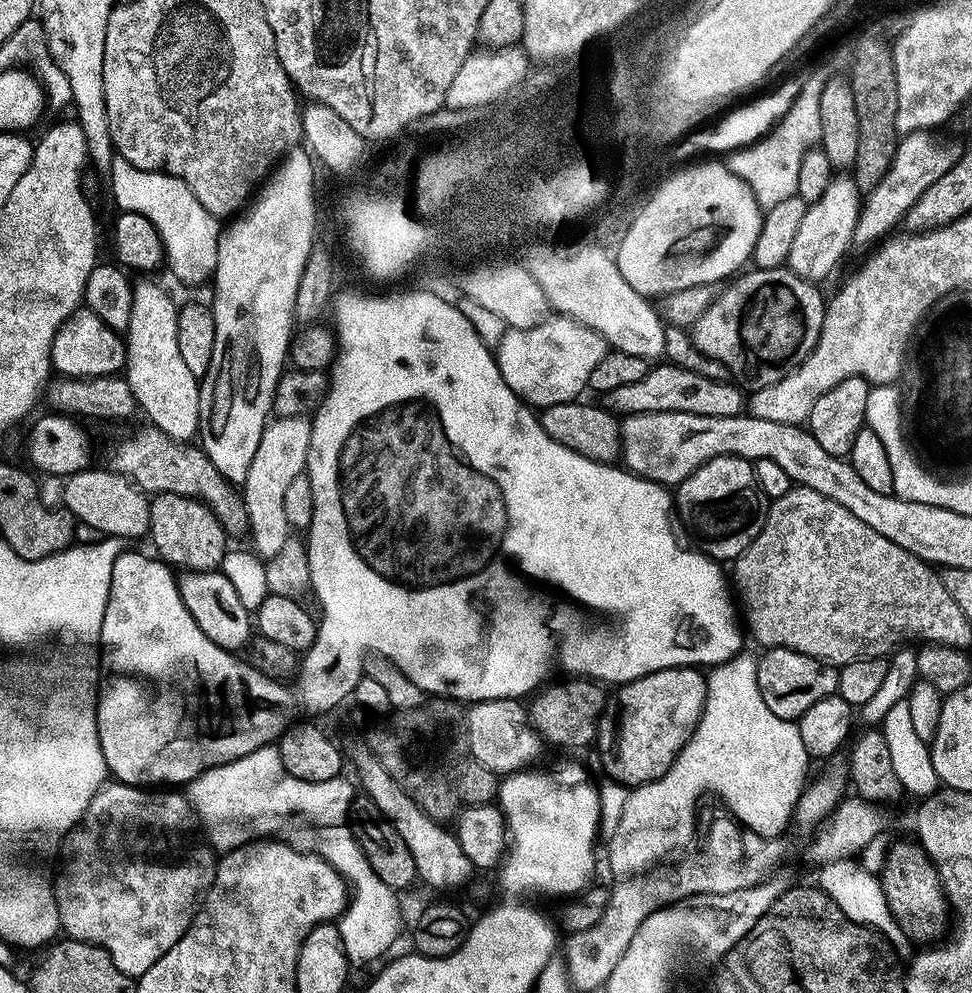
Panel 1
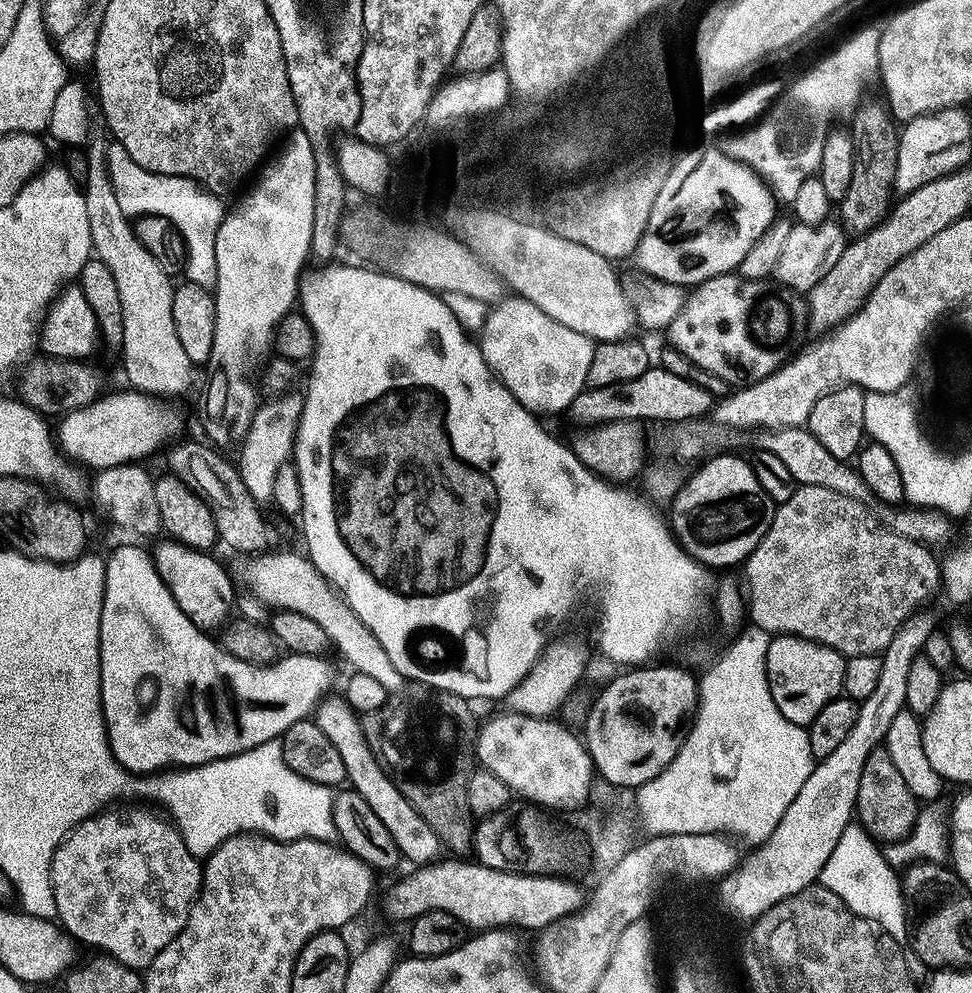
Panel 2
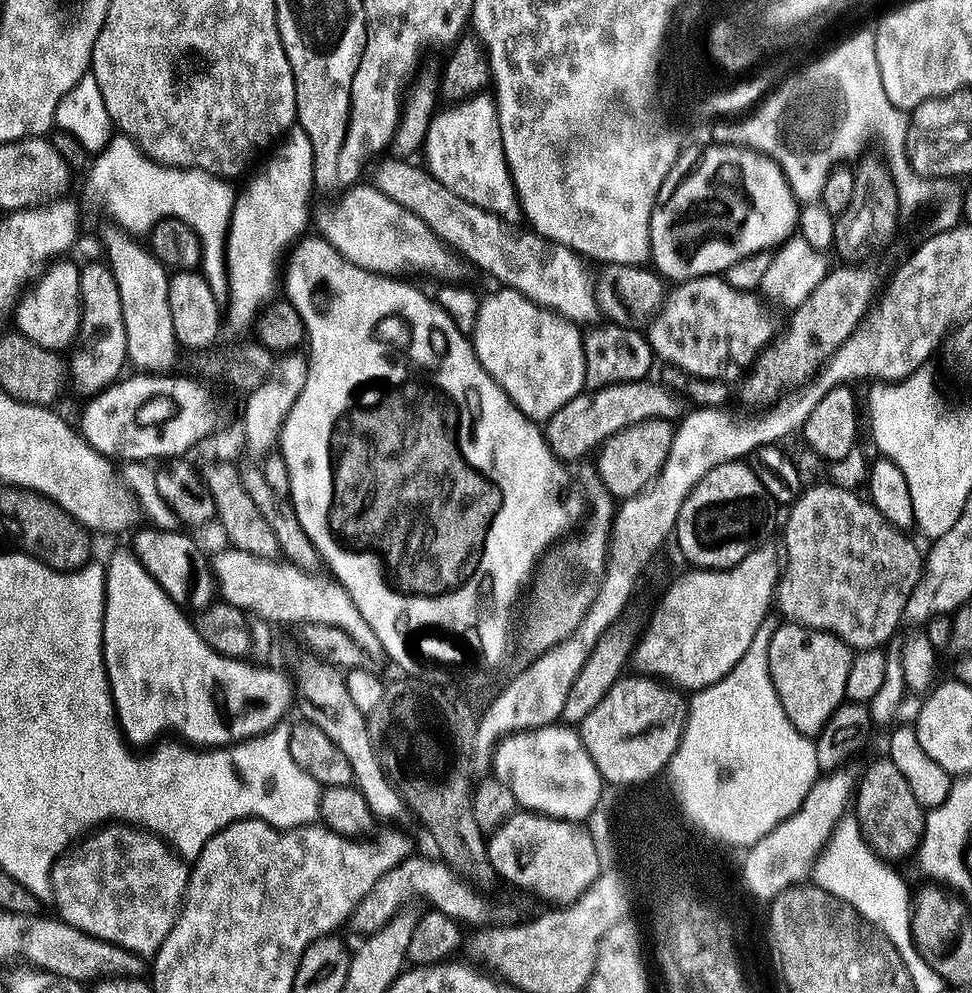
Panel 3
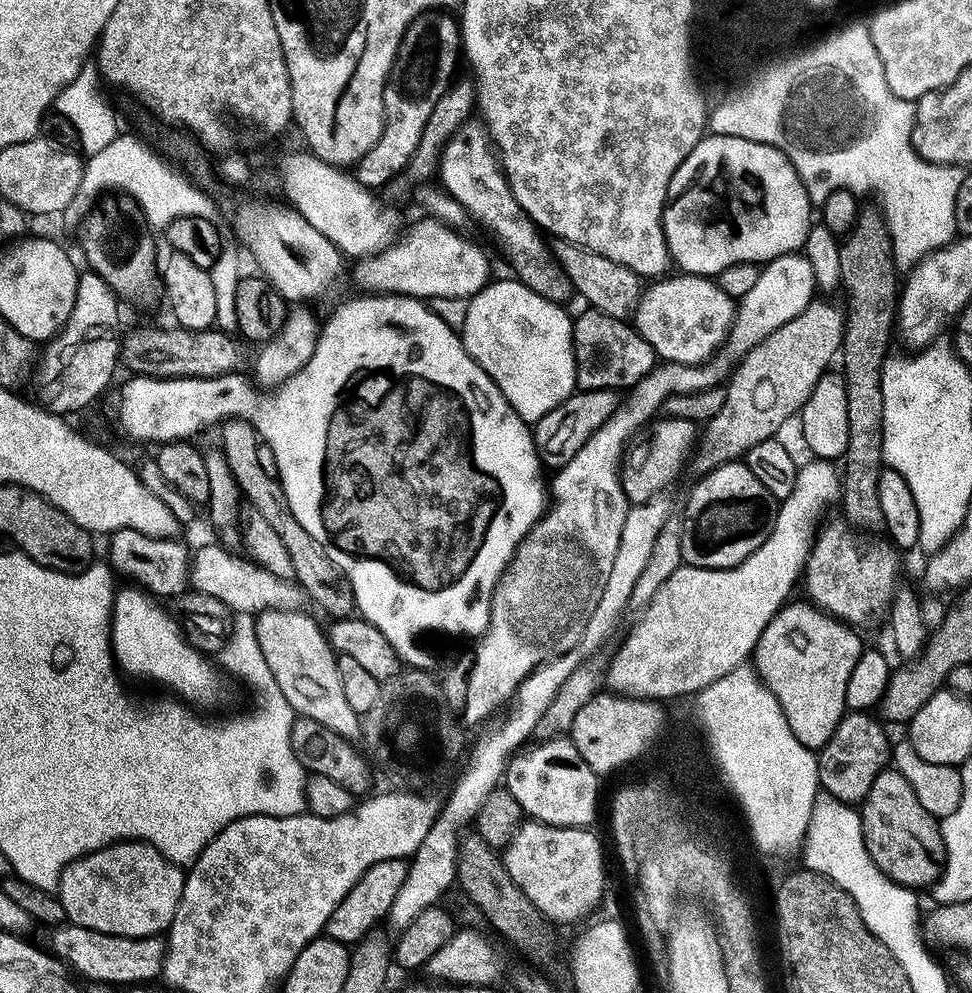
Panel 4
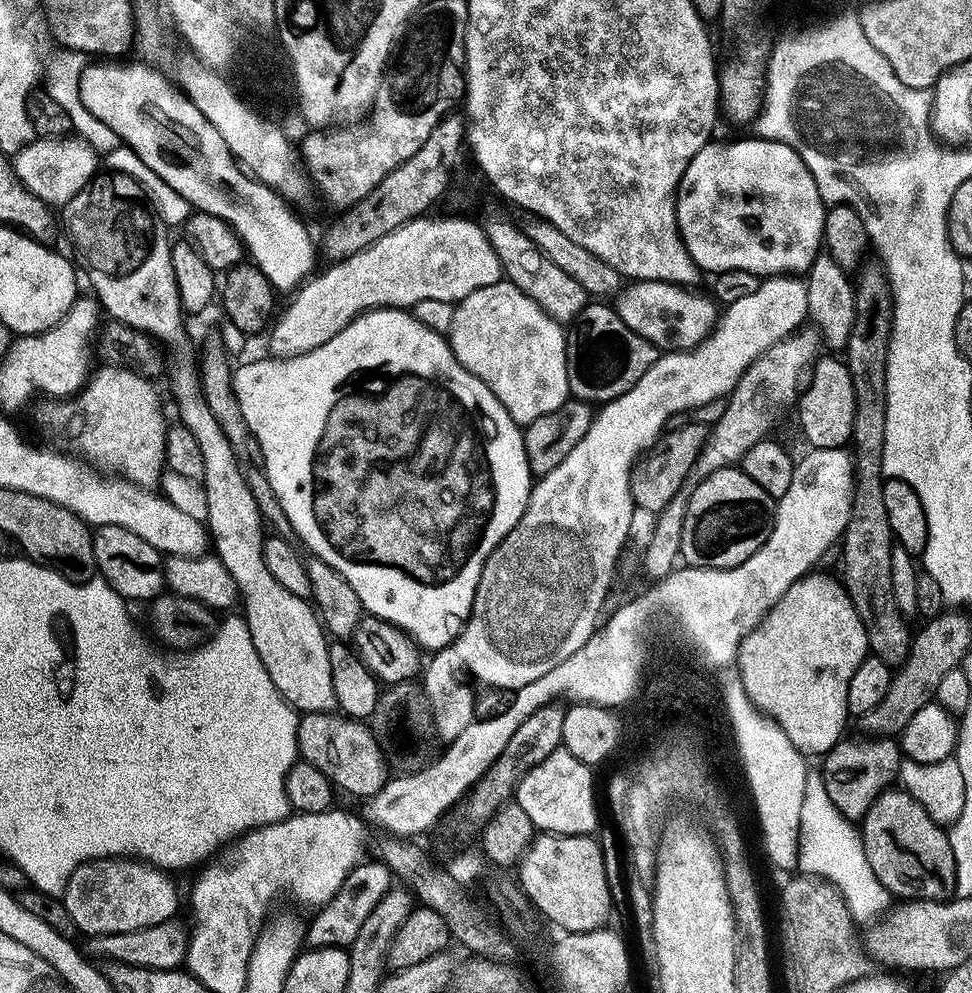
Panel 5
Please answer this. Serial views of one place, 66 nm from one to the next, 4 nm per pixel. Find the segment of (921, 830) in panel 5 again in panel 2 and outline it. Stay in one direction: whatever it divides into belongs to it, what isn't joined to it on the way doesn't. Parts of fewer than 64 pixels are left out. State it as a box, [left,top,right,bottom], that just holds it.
[855,746,921,842]

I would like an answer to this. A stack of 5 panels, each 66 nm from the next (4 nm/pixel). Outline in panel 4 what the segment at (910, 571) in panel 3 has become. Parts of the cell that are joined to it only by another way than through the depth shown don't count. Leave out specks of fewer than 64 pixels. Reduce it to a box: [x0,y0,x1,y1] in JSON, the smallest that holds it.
[802,518,900,630]

